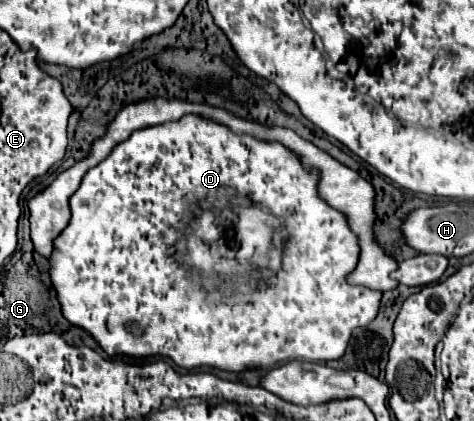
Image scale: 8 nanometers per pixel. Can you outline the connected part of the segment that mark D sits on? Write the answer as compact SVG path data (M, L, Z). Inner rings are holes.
M188 114L176 122L170 122L170 124L158 124L158 126L150 126L144 130L136 130L126 142L118 144L102 164L88 170L80 188L70 198L70 210L72 210L70 224L56 238L56 242L54 242L56 250L50 258L52 284L58 292L58 300L62 304L62 312L64 312L66 320L70 320L70 324L80 326L86 332L90 332L96 338L96 342L102 346L102 350L112 358L120 356L120 354L134 356L134 358L166 356L166 358L174 360L174 364L178 364L180 368L186 368L186 370L200 368L200 366L212 366L212 368L220 368L220 370L228 370L228 372L242 372L242 370L254 368L254 366L272 368L278 362L288 362L288 360L324 360L326 362L326 360L340 358L346 352L352 330L366 326L378 314L382 294L376 290L370 290L364 286L352 286L346 282L346 274L358 264L358 254L360 254L358 240L352 234L352 230L348 228L344 214L330 208L326 202L322 202L318 198L318 172L316 174L304 172L298 156L294 152L282 148L282 144L274 144L274 142L266 144L252 136L238 136L212 120L204 120L200 116ZM186 210L190 210L192 216L198 210L196 218L192 218L194 224L184 220ZM188 226L192 226L192 232L186 234L186 256L182 258L186 266L182 266L176 258L182 254L182 248L178 250L176 244L182 238L182 234L188 230ZM202 284L208 290L218 286L222 292L232 292L232 294L224 298L218 290L206 292L202 288Z

